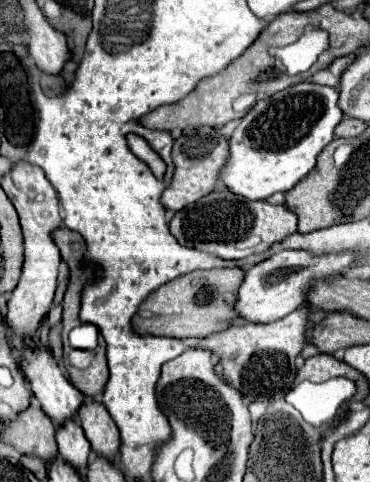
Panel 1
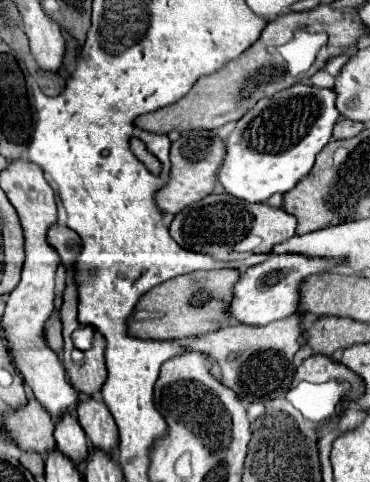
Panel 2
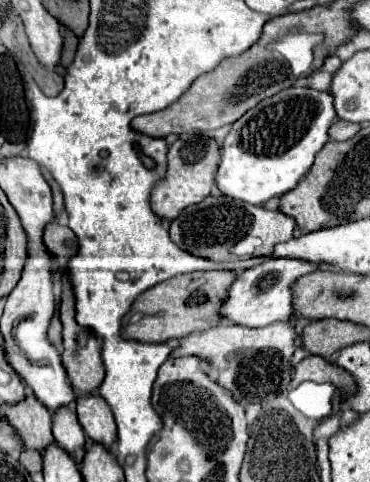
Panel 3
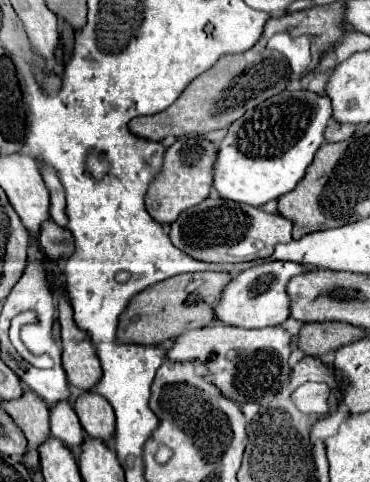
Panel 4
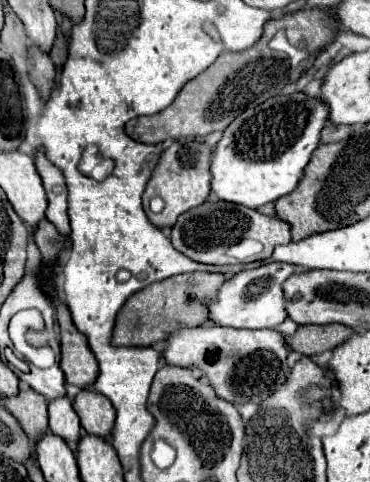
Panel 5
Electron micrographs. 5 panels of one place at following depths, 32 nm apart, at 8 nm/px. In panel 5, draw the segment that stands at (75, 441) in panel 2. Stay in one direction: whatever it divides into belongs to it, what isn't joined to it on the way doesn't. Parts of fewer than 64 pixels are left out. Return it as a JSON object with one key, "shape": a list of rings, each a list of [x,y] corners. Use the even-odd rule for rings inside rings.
{"shape":[[[70,398],[54,400],[52,404],[48,404],[48,416],[50,416],[50,432],[60,436],[66,444],[74,448],[82,438],[82,426],[78,414],[72,408]]]}

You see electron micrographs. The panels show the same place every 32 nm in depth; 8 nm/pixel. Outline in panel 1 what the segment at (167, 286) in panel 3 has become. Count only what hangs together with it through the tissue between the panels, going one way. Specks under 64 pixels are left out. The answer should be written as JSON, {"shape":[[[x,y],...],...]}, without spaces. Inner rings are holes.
{"shape":[[[220,268],[220,270],[196,270],[184,274],[162,288],[156,290],[136,312],[134,328],[138,332],[154,334],[154,336],[176,336],[176,338],[206,338],[210,334],[226,330],[236,312],[236,296],[238,288],[244,280],[244,270],[234,268]]]}

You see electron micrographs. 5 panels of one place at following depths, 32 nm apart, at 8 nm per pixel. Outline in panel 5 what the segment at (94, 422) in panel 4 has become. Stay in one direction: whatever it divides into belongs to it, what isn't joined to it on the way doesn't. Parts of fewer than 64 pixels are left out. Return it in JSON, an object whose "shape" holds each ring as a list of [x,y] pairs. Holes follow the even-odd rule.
{"shape":[[[86,388],[76,396],[74,410],[88,434],[100,436],[104,440],[110,438],[110,432],[114,428],[114,408],[106,396],[100,396],[92,388]]]}

